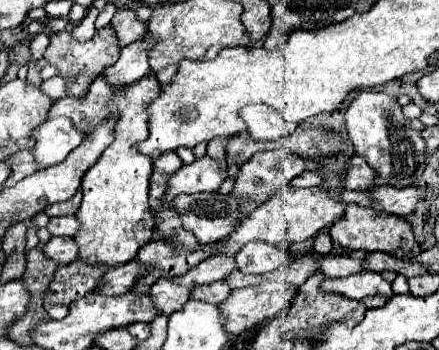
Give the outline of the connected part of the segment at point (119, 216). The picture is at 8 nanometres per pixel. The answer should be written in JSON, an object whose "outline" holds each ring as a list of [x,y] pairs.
{"outline":[[[147,74],[139,82],[127,86],[125,90],[111,90],[105,80],[99,76],[89,86],[89,94],[85,98],[63,96],[53,102],[49,110],[51,116],[67,116],[81,132],[89,134],[101,120],[111,114],[119,114],[115,126],[115,142],[99,156],[99,160],[85,172],[83,176],[83,202],[77,210],[79,230],[73,236],[79,248],[79,260],[85,260],[89,266],[105,264],[109,268],[119,266],[123,262],[131,262],[139,248],[151,242],[153,238],[153,214],[147,202],[149,192],[149,176],[153,170],[153,160],[143,156],[137,150],[137,144],[147,140],[147,104],[153,102],[161,94],[161,84],[155,74]]]}

